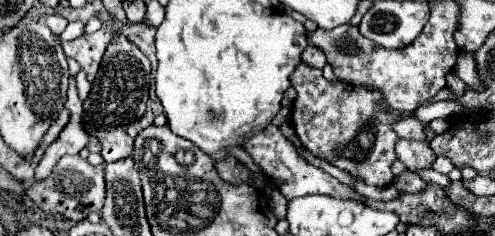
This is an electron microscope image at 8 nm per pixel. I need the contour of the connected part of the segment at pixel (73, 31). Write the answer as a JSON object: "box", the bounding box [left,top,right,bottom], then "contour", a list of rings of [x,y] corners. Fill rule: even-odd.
{"box":[55,22,85,42],"contour":[[[69,22],[69,24],[67,24],[67,28],[65,28],[61,34],[57,34],[55,38],[57,38],[59,42],[67,42],[67,40],[79,38],[79,36],[81,36],[81,32],[83,32],[83,28],[85,28],[85,24],[83,24],[83,22]]]}

